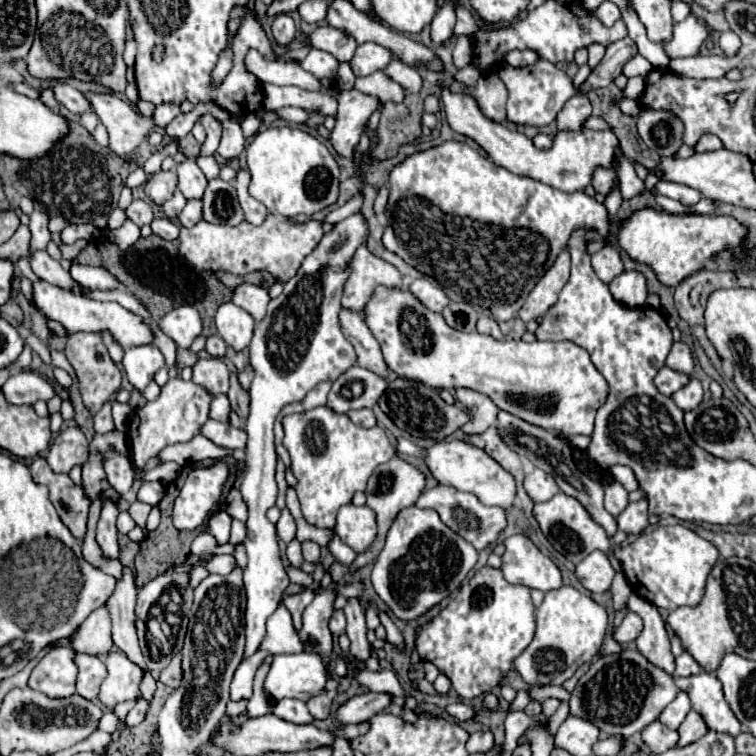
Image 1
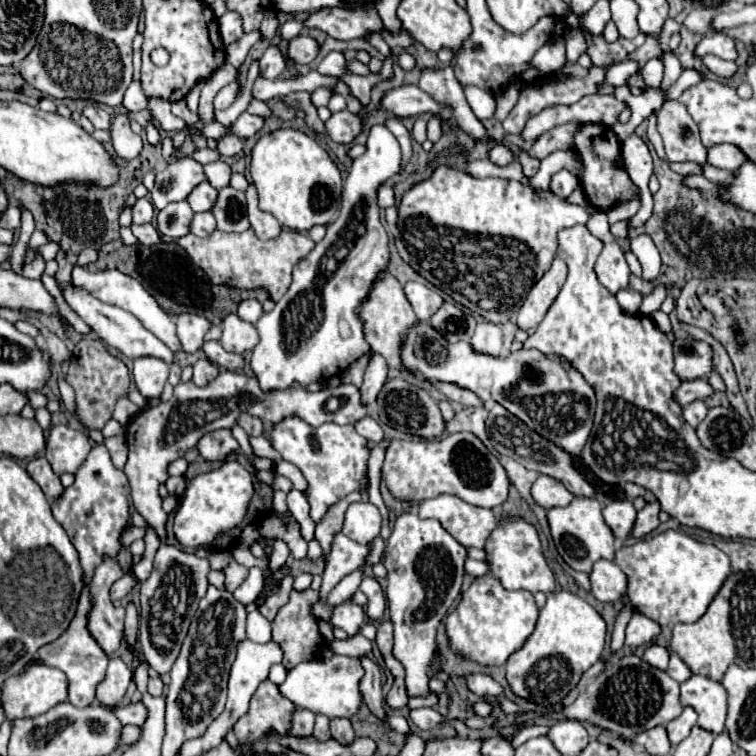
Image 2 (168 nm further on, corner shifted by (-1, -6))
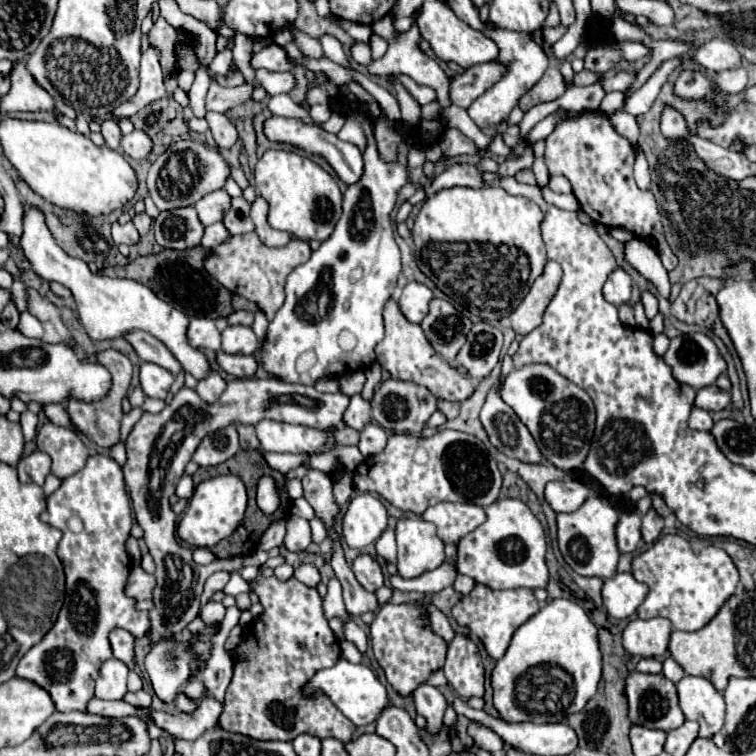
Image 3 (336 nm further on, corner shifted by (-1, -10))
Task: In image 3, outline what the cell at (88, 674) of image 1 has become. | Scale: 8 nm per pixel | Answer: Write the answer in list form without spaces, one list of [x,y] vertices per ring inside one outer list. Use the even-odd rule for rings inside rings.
[[[101,453],[91,455],[81,471],[63,479],[61,487],[47,497],[47,509],[39,517],[49,525],[61,529],[63,533],[57,545],[57,557],[61,559],[65,569],[65,601],[57,615],[55,625],[19,661],[15,677],[33,681],[41,689],[45,689],[51,695],[55,709],[61,713],[83,711],[87,701],[93,697],[93,687],[101,665],[113,655],[109,633],[119,625],[131,625],[131,633],[139,639],[149,635],[151,631],[149,611],[135,609],[137,599],[125,595],[125,585],[131,571],[131,561],[125,551],[125,541],[130,536],[133,515],[131,515],[131,499],[119,463]]]

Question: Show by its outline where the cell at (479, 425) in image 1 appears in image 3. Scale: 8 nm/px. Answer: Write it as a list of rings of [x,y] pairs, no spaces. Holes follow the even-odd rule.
[[[393,299],[387,301],[385,313],[383,313],[383,323],[385,323],[385,339],[375,347],[375,353],[377,353],[377,361],[381,363],[381,367],[387,369],[393,379],[413,381],[417,385],[423,385],[435,397],[447,399],[447,401],[463,401],[475,391],[477,381],[467,377],[461,369],[443,361],[439,357],[439,353],[431,347],[431,343],[425,339],[423,329],[405,319],[405,315],[399,311],[397,301],[393,301]]]

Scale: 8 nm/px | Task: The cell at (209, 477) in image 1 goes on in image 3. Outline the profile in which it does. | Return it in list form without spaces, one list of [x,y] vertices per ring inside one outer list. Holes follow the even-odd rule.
[[[221,475],[215,479],[201,481],[195,487],[195,493],[189,499],[187,509],[181,515],[177,533],[185,543],[189,543],[193,547],[213,547],[223,537],[231,535],[235,531],[235,527],[243,519],[245,507],[247,507],[247,493],[245,493],[245,485],[239,477]]]

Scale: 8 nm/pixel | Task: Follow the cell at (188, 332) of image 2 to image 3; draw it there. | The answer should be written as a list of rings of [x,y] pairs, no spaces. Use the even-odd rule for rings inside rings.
[[[205,317],[191,319],[187,335],[189,335],[189,343],[197,349],[217,351],[221,347],[221,333],[217,331],[213,319],[205,319]]]

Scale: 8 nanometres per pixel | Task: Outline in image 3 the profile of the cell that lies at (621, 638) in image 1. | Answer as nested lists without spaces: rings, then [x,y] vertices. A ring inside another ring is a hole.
[[[655,617],[649,621],[633,619],[623,631],[623,647],[631,655],[661,659],[667,651],[671,635],[671,621]]]

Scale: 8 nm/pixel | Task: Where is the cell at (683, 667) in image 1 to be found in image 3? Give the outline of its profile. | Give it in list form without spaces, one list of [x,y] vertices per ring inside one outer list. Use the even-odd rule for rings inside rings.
[[[667,657],[667,659],[663,661],[663,675],[665,675],[669,681],[677,683],[677,681],[679,681],[679,679],[685,675],[685,671],[681,669],[681,665],[679,665],[675,659]]]

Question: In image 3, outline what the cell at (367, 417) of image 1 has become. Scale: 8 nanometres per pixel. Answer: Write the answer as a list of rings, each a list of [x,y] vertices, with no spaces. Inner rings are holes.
[[[369,423],[361,435],[359,435],[359,451],[363,453],[363,457],[371,457],[377,455],[379,451],[383,451],[383,447],[387,445],[387,433],[383,427]]]

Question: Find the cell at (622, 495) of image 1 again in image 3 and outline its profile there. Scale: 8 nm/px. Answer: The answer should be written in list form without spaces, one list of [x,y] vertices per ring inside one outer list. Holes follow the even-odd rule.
[[[623,513],[617,523],[617,543],[619,551],[633,553],[641,541],[641,517],[639,513]]]

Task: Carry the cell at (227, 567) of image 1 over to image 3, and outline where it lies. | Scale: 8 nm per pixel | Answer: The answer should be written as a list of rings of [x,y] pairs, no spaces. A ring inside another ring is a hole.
[[[275,575],[265,579],[257,577],[255,589],[259,602],[263,607],[263,613],[257,621],[251,621],[245,627],[245,639],[237,647],[237,657],[233,659],[233,677],[225,691],[223,701],[223,719],[219,719],[219,725],[231,733],[249,735],[253,739],[261,741],[293,741],[301,733],[315,735],[319,739],[339,739],[343,743],[349,743],[355,731],[355,725],[327,699],[325,693],[317,691],[313,695],[305,695],[303,687],[305,683],[323,667],[331,667],[341,659],[341,649],[335,633],[331,631],[327,617],[323,613],[323,601],[317,589],[311,589],[297,581],[295,577],[287,581],[279,581]]]

